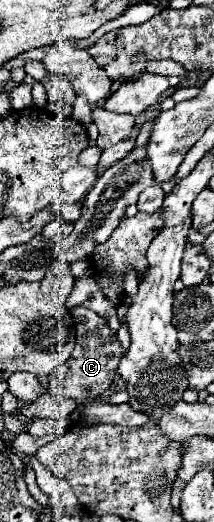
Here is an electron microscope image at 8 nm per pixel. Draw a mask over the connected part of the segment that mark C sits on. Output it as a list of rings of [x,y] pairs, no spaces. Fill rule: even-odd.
[[[78,305],[70,313],[76,323],[76,347],[70,359],[48,375],[48,381],[50,381],[50,393],[56,399],[62,399],[64,395],[72,397],[76,403],[84,403],[86,399],[92,399],[98,393],[102,393],[112,383],[114,371],[118,369],[118,363],[122,359],[122,347],[118,337],[112,335],[112,331],[108,329],[106,321],[98,317],[94,311],[86,309],[84,305]]]

